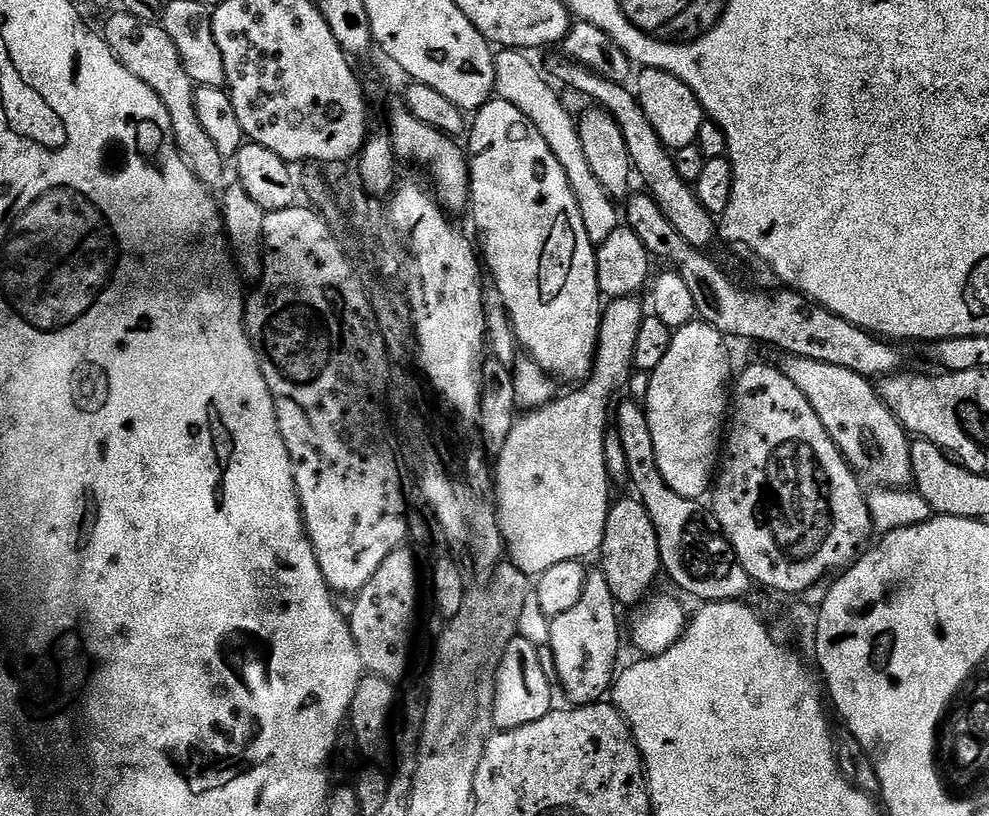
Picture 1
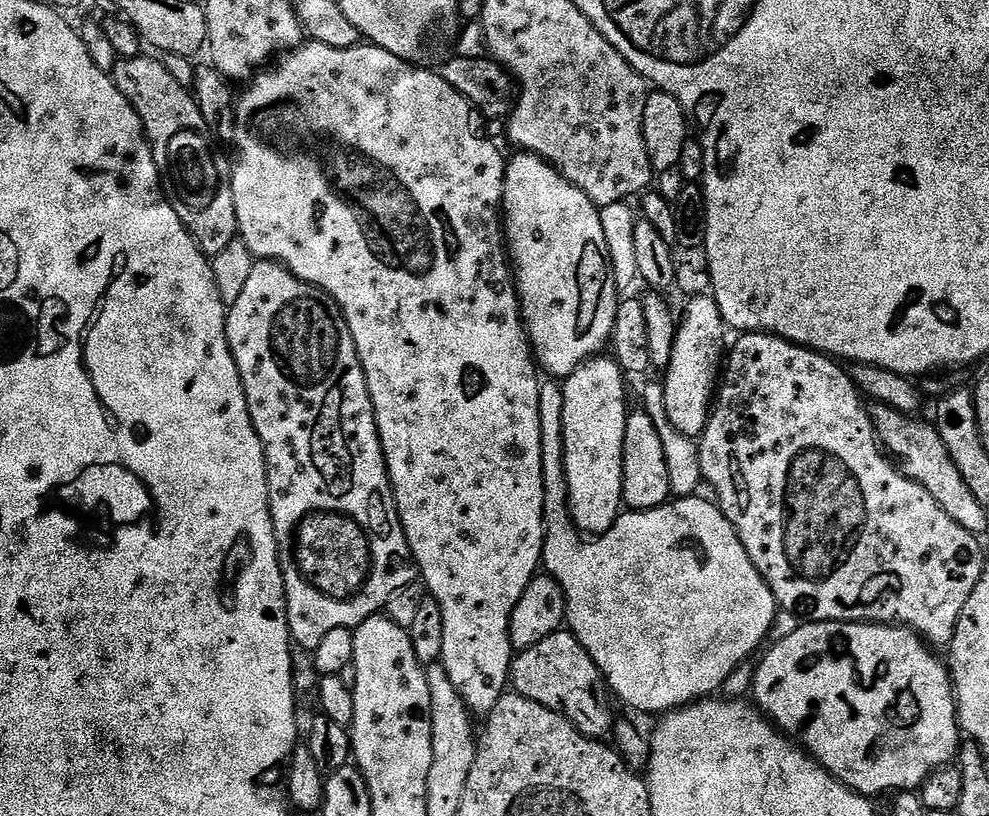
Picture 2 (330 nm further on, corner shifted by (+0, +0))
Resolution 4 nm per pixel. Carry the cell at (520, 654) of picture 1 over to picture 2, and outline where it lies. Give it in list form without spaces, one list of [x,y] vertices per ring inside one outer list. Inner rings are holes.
[[[571,631],[551,632],[546,638],[515,653],[510,684],[520,695],[559,712],[584,736],[604,738],[613,731],[609,689],[590,654]]]

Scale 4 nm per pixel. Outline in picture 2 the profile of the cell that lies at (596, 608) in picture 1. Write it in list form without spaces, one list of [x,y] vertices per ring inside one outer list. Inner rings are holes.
[[[597,354],[575,368],[563,381],[562,480],[566,485],[566,503],[572,522],[584,534],[610,531],[622,511],[624,443],[626,418],[630,411],[624,380],[626,373],[611,355]]]

